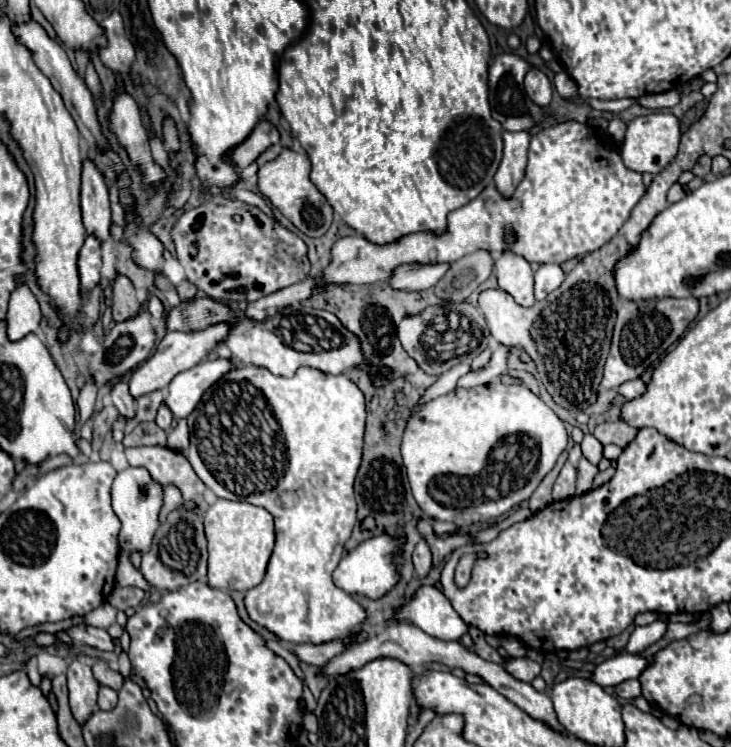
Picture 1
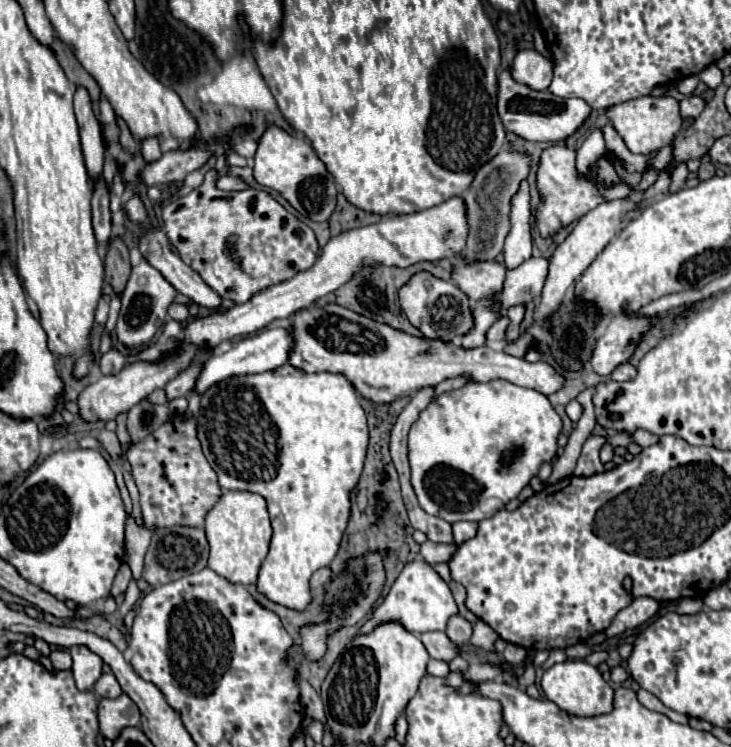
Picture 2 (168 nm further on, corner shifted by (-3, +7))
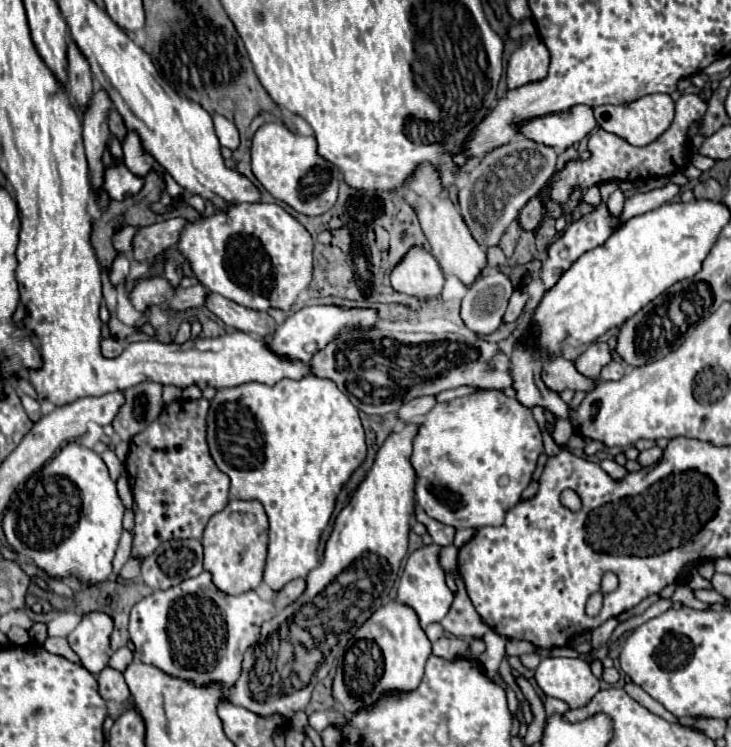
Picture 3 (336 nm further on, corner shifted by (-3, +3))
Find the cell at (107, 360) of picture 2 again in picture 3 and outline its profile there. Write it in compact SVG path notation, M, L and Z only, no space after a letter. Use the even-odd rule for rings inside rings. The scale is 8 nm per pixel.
M102 338L102 354L106 358L116 358L122 352L122 344L116 338Z

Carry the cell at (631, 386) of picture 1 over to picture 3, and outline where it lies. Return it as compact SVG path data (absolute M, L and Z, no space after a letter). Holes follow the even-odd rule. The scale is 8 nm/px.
M614 360L608 366L604 366L604 370L600 372L602 380L620 380L622 376L624 376L624 366L614 362Z

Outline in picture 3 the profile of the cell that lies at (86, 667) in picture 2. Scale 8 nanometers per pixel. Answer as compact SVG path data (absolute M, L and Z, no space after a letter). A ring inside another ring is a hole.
M104 612L84 614L76 630L68 634L70 648L80 656L82 666L92 674L98 674L108 666L110 660L110 634L114 622Z

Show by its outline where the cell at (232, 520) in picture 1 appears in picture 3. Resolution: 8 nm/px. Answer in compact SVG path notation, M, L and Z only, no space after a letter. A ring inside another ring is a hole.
M230 500L222 512L216 512L202 538L204 570L212 574L212 582L226 594L242 594L256 590L262 582L268 546L268 518L258 500Z

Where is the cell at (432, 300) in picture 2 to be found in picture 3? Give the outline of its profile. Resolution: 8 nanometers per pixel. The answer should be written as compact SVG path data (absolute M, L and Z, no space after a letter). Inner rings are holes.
M412 246L390 274L392 288L414 298L432 298L444 286L440 264L426 246Z

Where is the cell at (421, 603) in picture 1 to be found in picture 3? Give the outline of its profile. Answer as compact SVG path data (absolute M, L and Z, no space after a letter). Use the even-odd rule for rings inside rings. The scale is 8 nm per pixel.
M428 544L428 546L422 546L422 548L414 550L408 556L404 572L400 576L398 602L408 604L408 606L412 606L416 610L422 628L426 628L432 622L440 622L446 616L446 612L450 610L452 598L454 598L454 594L450 592L450 588L446 586L446 580L444 580L446 572L444 572L444 568L438 562L440 550L442 550L442 546L438 546L438 544Z

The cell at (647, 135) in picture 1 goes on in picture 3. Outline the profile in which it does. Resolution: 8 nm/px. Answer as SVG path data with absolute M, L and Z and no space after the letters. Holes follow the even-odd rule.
M646 94L644 98L626 102L626 104L606 104L606 106L596 106L592 108L596 122L600 124L600 128L618 134L620 138L628 140L634 146L646 146L652 140L656 140L672 122L674 118L674 102L668 94Z

